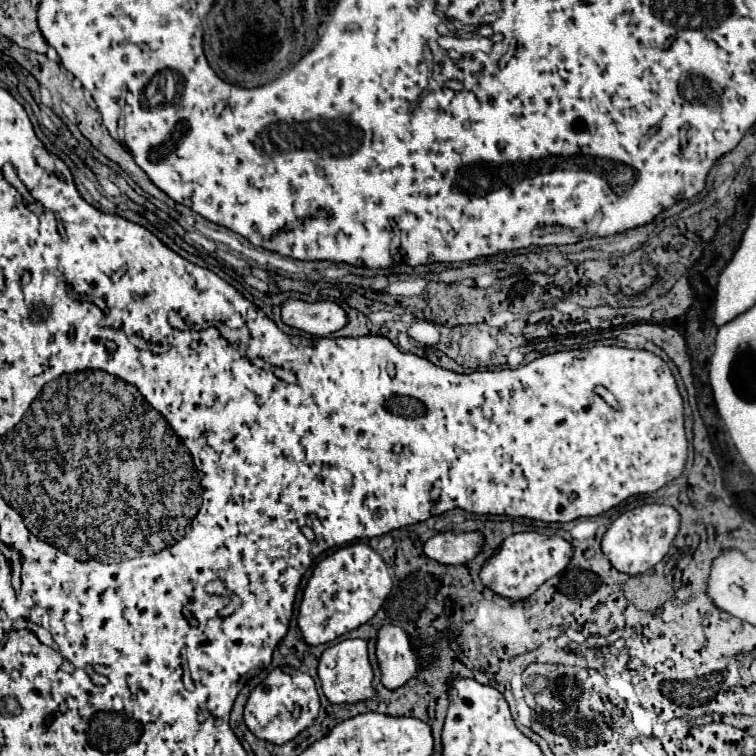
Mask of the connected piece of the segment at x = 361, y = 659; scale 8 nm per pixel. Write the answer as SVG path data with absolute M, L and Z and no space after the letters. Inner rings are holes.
M344 639L328 647L318 661L318 677L322 691L330 703L356 703L370 699L372 691L372 667L368 661L368 647L364 639Z

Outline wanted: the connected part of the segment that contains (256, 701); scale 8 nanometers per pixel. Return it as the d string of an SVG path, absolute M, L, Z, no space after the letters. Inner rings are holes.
M284 667L272 669L268 677L250 693L248 703L244 707L246 727L264 741L274 745L284 745L292 741L302 729L310 727L320 711L320 699L316 693L314 679L308 673L290 671Z

